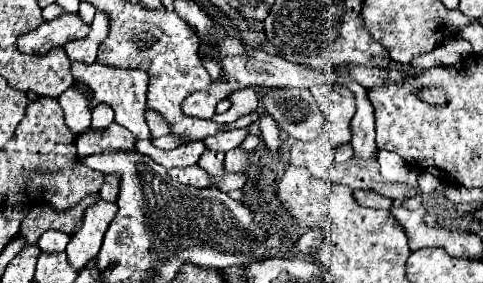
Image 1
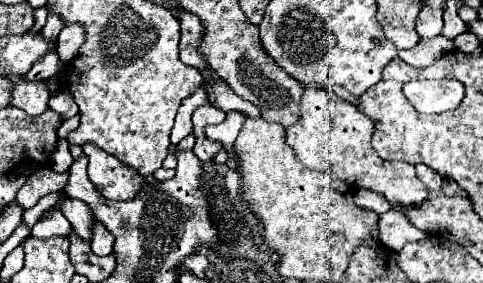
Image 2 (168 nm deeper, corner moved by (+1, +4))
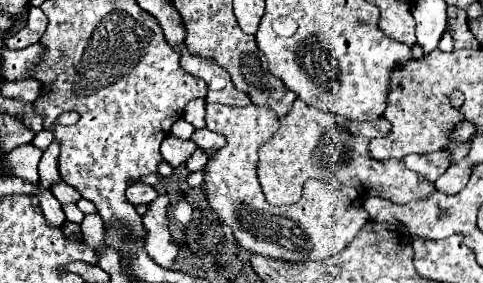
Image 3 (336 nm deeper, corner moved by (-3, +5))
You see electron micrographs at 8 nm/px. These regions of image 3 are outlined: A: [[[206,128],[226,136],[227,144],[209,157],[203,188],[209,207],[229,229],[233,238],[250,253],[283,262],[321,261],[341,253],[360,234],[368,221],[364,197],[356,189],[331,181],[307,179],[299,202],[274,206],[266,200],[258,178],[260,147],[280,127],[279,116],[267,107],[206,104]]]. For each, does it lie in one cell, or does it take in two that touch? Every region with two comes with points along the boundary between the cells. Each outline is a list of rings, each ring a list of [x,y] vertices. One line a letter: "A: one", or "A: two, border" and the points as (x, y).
A: one

